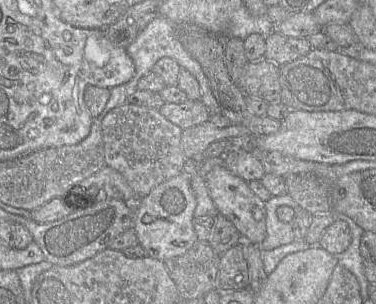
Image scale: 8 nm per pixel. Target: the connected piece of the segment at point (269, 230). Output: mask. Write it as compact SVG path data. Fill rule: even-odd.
M287 193L271 196L265 202L266 237L259 244L259 248L262 251L273 250L279 246L290 244L295 240L292 225L280 221L276 215L276 210L280 206L289 206L295 210L298 204Z

